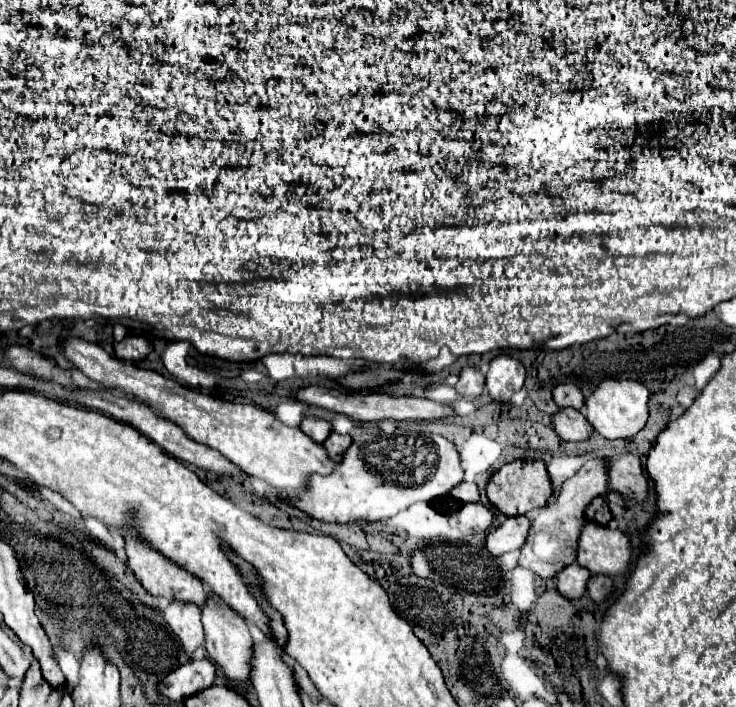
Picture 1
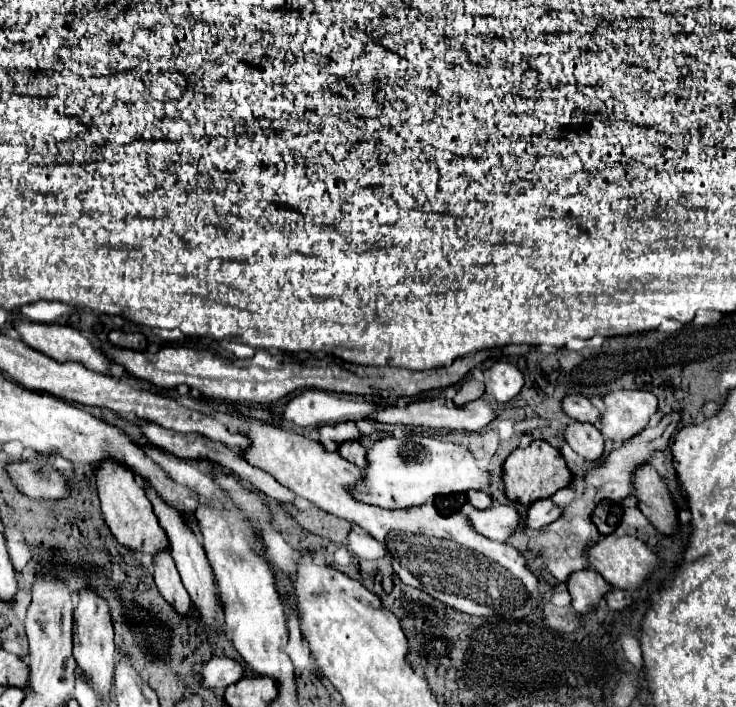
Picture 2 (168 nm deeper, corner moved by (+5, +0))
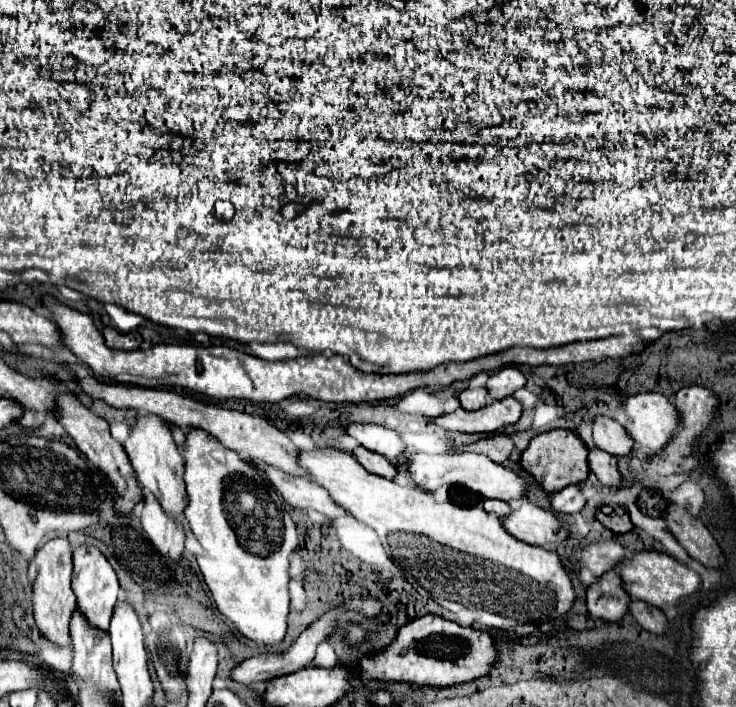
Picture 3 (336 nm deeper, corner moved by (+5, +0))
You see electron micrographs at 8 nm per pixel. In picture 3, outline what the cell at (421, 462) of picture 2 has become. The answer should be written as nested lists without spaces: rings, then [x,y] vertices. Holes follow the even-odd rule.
[[[414,453],[408,457],[410,461],[410,475],[412,479],[422,485],[426,491],[434,491],[444,483],[456,483],[462,485],[470,491],[476,491],[484,497],[488,497],[484,501],[484,509],[488,513],[496,513],[500,517],[510,513],[510,505],[506,501],[512,499],[524,499],[526,491],[528,491],[528,481],[524,477],[520,477],[516,471],[512,471],[510,467],[498,465],[494,461],[490,461],[484,455],[476,455],[476,453],[460,453],[460,455],[448,455],[448,457],[438,457],[438,455],[426,455],[426,453]]]

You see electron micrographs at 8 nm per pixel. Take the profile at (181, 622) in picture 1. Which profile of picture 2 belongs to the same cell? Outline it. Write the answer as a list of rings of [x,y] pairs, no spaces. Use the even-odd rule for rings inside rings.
[[[158,553],[154,557],[154,581],[160,595],[176,609],[176,613],[182,617],[190,617],[192,613],[190,595],[180,581],[180,575],[176,571],[176,565],[170,553]]]

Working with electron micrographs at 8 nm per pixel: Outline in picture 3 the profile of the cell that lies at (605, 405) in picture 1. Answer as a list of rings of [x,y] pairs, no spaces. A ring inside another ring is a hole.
[[[662,393],[632,395],[624,401],[624,411],[632,417],[632,423],[626,427],[630,437],[654,453],[660,453],[680,427],[676,405]]]

